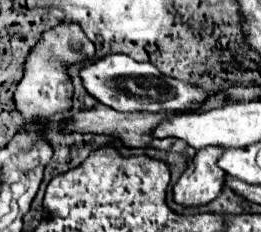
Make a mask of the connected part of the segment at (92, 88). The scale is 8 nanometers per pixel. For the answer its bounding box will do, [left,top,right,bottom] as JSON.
[80,54,216,112]

